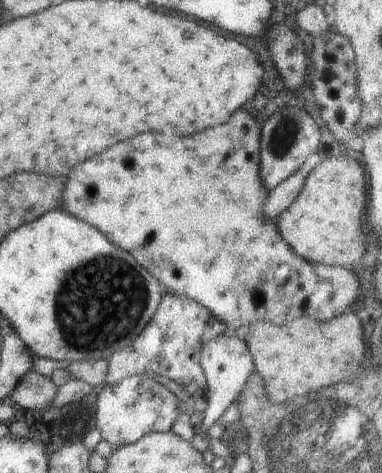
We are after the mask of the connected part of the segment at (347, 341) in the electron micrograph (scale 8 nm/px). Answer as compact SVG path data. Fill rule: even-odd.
M350 309L326 322L305 316L281 327L268 321L256 321L249 325L245 343L270 400L276 404L356 380L361 364L366 362L362 323Z

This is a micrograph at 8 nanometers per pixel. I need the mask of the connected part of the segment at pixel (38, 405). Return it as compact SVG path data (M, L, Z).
M32 369L20 379L9 401L24 410L45 411L51 408L57 390L58 386L51 377L41 375Z

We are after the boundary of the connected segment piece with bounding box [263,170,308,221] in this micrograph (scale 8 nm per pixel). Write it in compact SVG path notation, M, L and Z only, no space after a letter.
M298 170L269 192L263 206L263 213L267 219L276 221L279 214L296 200L296 197L304 188L307 176L307 174Z

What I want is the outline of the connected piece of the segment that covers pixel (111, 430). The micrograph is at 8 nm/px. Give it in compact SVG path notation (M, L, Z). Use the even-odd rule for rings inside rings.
M144 374L126 377L116 384L104 384L104 386L95 391L94 398L96 398L95 428L100 430L102 438L110 444L112 449L134 444L138 442L140 437L150 431L158 431L160 433L170 431L180 412L178 410L178 398L176 398L175 394Z

